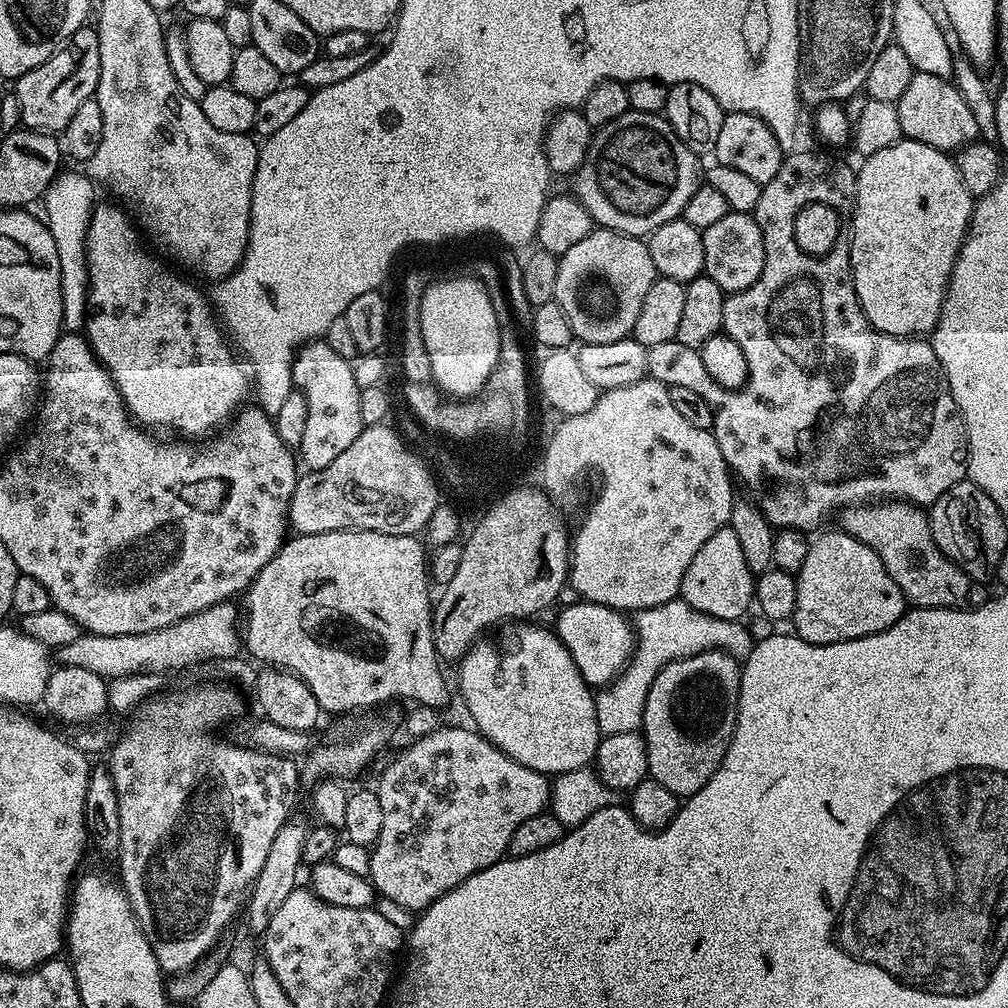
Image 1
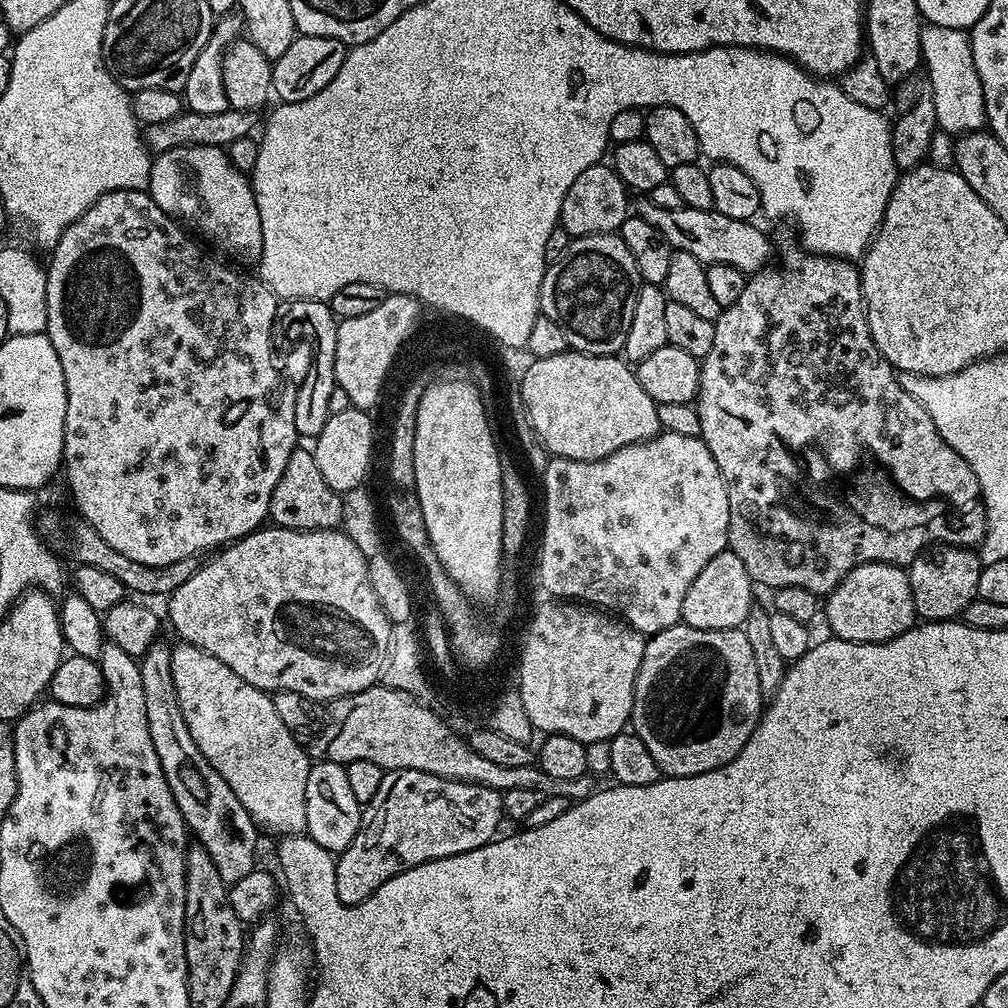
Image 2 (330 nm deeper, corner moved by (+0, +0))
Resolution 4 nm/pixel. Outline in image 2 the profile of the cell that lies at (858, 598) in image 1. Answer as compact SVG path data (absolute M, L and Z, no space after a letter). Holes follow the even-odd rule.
M859 564L833 592L827 593L822 616L828 619L829 633L835 639L874 645L893 640L918 620L907 571L894 564Z

